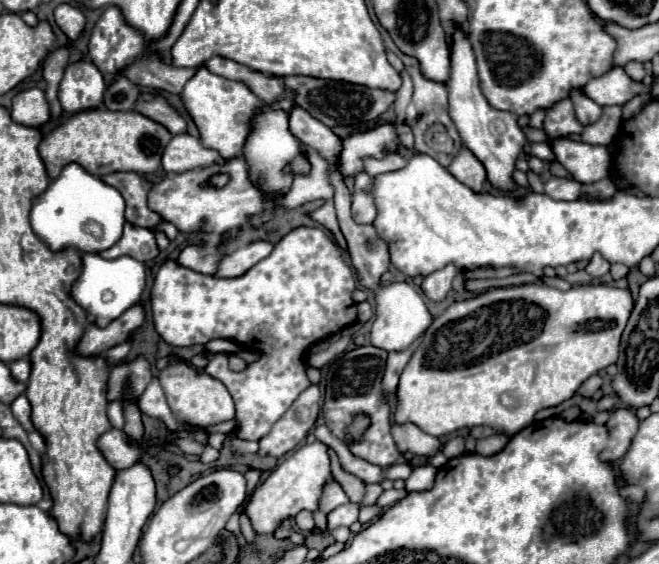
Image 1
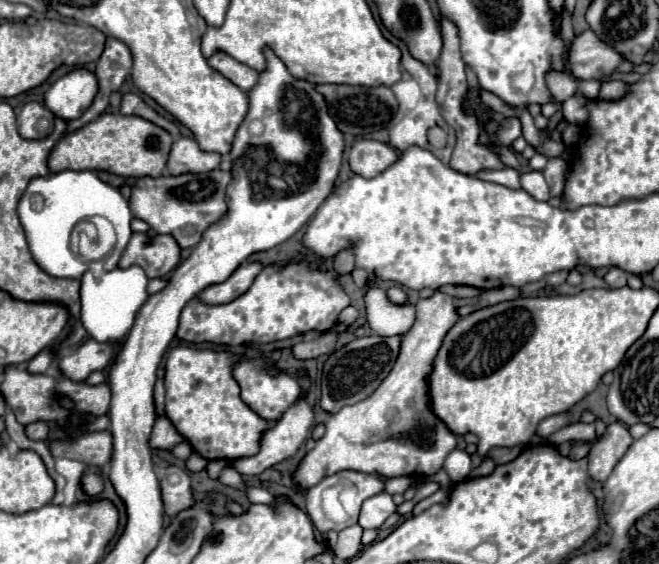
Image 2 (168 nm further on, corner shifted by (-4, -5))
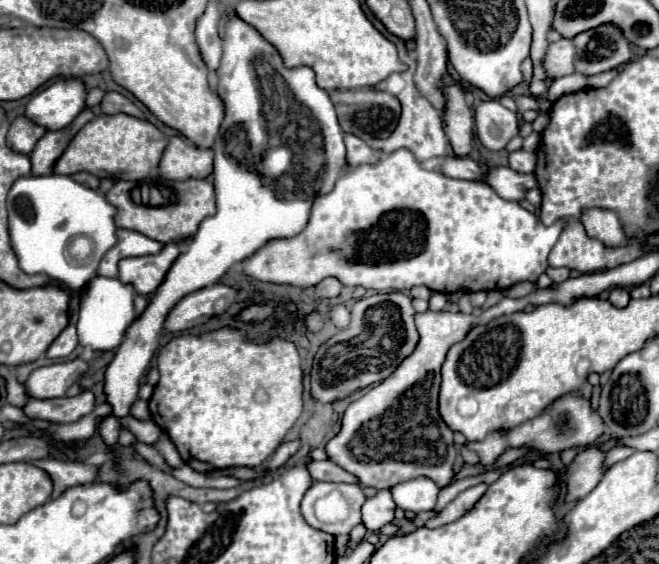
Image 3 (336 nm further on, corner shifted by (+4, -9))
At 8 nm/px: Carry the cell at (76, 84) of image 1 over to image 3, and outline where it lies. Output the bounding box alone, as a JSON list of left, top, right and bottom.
[26,79,86,131]

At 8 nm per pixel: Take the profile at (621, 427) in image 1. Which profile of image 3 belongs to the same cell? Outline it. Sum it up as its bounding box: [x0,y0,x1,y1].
[568,445,604,501]

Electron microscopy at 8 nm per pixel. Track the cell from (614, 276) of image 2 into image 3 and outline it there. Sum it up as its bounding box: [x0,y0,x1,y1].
[608,289,630,307]

